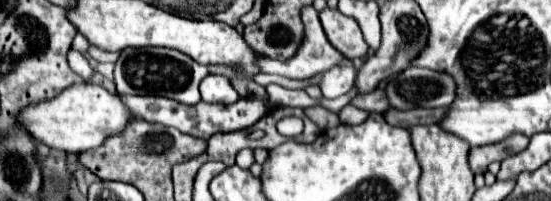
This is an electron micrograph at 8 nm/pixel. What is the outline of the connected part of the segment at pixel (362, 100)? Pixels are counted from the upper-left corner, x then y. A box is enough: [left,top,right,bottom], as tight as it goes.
[353,90,391,112]

